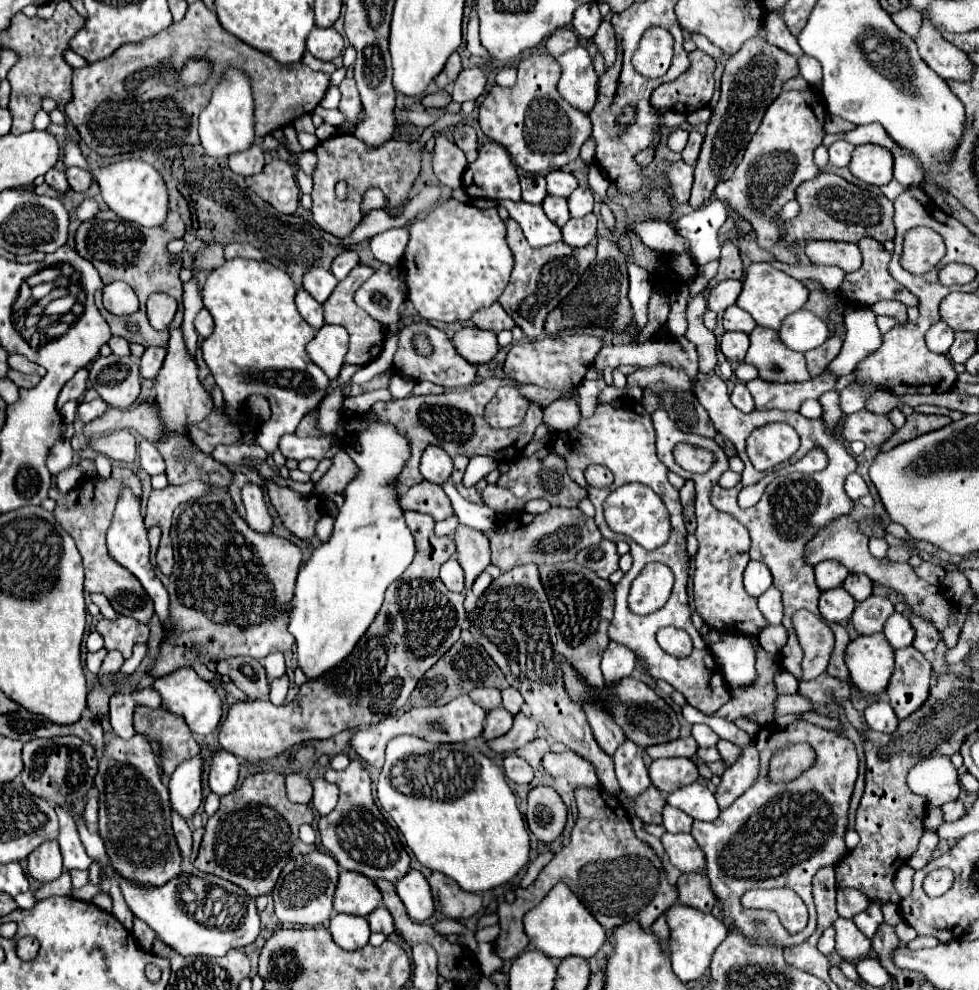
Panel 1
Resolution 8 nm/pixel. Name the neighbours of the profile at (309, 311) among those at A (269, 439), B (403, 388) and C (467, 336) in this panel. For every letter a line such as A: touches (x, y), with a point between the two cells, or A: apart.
A: touches (300, 313)
B: apart
C: apart

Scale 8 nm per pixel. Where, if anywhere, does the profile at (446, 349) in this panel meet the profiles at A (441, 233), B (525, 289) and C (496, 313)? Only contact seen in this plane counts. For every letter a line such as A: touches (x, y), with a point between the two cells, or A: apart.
A: touches (427, 320)
B: apart
C: apart

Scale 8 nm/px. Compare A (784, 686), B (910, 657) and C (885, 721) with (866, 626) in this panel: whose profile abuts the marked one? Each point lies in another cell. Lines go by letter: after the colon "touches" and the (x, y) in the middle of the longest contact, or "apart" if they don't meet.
A: apart
B: apart
C: apart

